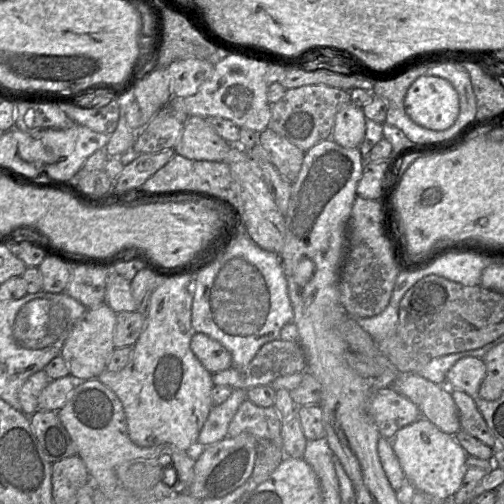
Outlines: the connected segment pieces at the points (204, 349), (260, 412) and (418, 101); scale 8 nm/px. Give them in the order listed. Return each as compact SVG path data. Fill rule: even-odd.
M195 333L192 336L190 347L211 374L232 367L231 354L219 342L203 333Z
M244 400L229 423L227 436L248 433L257 441L271 440L282 445L281 421L274 406L260 407Z
M422 75L409 87L404 98L404 108L416 124L441 131L455 123L459 114L459 97L446 79Z

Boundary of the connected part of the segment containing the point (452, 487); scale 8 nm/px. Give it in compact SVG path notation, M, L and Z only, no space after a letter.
M421 416L398 430L391 442L406 479L416 491L449 500L457 492L465 475L468 455L453 435L444 433Z

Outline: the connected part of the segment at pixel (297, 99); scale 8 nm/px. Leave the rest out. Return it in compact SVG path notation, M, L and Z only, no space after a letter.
M327 85L287 89L279 101L270 104L271 117L267 128L306 152L320 141L331 138L335 115L348 102L349 91Z

